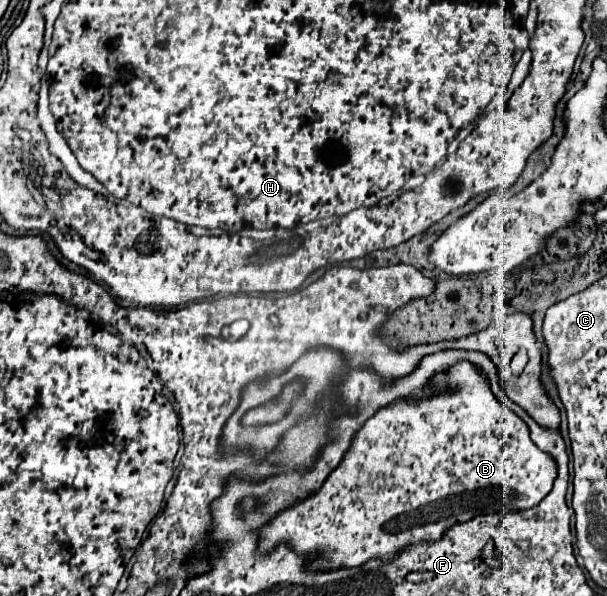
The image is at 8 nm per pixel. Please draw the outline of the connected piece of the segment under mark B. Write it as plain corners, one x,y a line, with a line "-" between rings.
458,363
448,373
434,377
434,381
442,381
446,393
418,403
398,401
370,417
356,435
344,461
324,481
320,493
278,513
262,527
260,551
270,551
287,542
296,551
322,553
322,557
310,565
312,569
358,567
372,557
380,557
382,561
394,559
394,553
404,549
404,545
436,541
448,525
468,521
476,515
490,511
504,513
504,509
520,511
538,505
552,489
556,463
534,447
526,423
498,403
486,379
478,375
470,363

